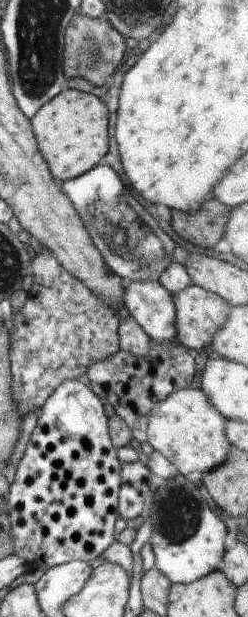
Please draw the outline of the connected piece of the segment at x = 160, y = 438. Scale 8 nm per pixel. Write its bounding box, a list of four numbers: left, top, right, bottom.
[147,389,231,473]

